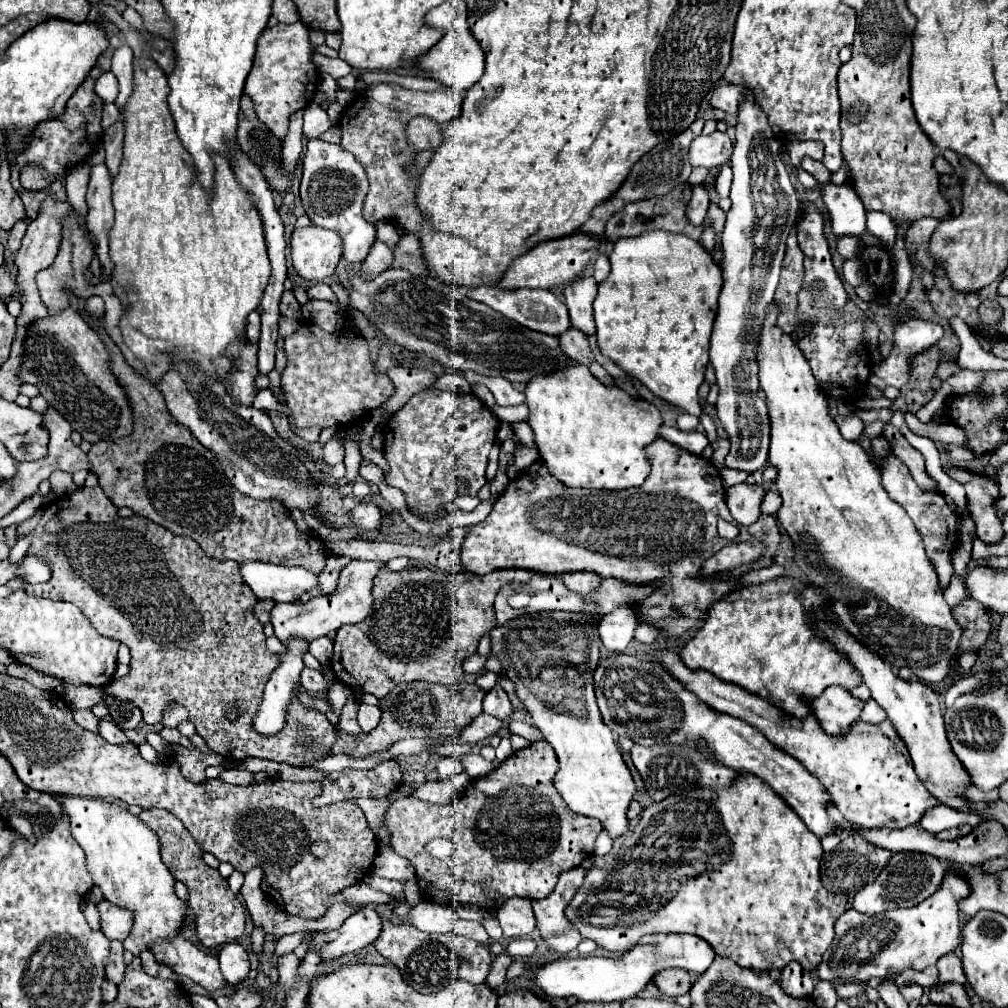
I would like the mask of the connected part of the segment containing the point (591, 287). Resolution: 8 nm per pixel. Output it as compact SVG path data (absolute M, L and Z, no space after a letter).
M577 278L565 288L565 304L569 308L571 326L579 332L593 336L595 334L595 322L593 322L593 300L597 294L597 282L595 278Z

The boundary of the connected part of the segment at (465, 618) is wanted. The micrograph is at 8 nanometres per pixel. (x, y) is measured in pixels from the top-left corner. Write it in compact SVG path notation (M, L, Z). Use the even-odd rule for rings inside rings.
M389 568L381 570L383 576L375 580L373 586L373 612L359 624L347 624L339 628L335 636L335 654L341 656L339 662L347 672L345 684L357 684L357 674L363 678L363 684L371 678L371 688L377 698L385 698L395 686L413 680L425 680L441 686L453 686L463 676L463 660L477 650L477 642L483 632L493 628L495 614L493 602L501 586L507 582L527 582L533 578L527 570L495 570L487 576L457 574L429 568L407 568L403 572L391 572Z

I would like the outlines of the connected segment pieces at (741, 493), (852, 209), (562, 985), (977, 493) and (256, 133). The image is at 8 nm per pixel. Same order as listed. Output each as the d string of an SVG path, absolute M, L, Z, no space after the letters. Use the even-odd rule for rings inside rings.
M737 484L727 488L725 494L729 512L735 522L739 524L751 524L759 518L761 500L763 500L763 488L761 486L749 486L749 484Z
M849 184L821 186L821 198L831 218L835 236L861 236L865 232L865 208Z
M651 934L643 936L641 942L619 960L603 956L557 958L537 966L533 978L535 986L541 988L547 998L575 996L583 1002L623 1002L627 998L639 996L645 984L663 968L679 966L693 974L703 974L713 960L715 952L701 938L695 938L691 934Z
M951 466L945 468L945 472L957 482L961 482L967 490L967 506L977 524L977 538L985 544L1001 542L1005 532L1001 530L1001 522L995 512L995 498L999 496L997 482L993 478L977 476L967 470L951 468Z
M241 98L241 114L237 128L237 142L245 156L259 166L267 184L275 192L285 192L291 186L293 174L285 172L281 158L281 142L271 130L257 118L253 110L253 102L249 98Z

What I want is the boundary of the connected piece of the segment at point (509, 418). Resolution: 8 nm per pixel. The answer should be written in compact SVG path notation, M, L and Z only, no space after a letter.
M527 404L523 406L513 406L513 408L501 408L501 406L491 406L491 410L495 412L495 416L507 424L515 424L515 422L525 422L529 416L529 408Z

